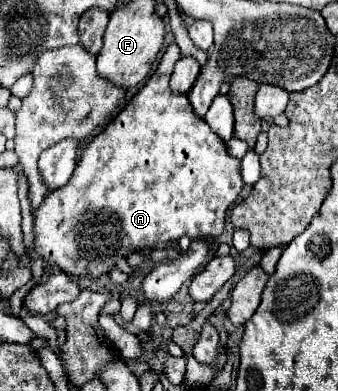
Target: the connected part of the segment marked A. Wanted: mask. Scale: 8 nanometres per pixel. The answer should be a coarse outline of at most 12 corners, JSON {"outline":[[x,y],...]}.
{"outline":[[148,83],[34,211],[34,251],[100,277],[216,239],[240,161]]}

